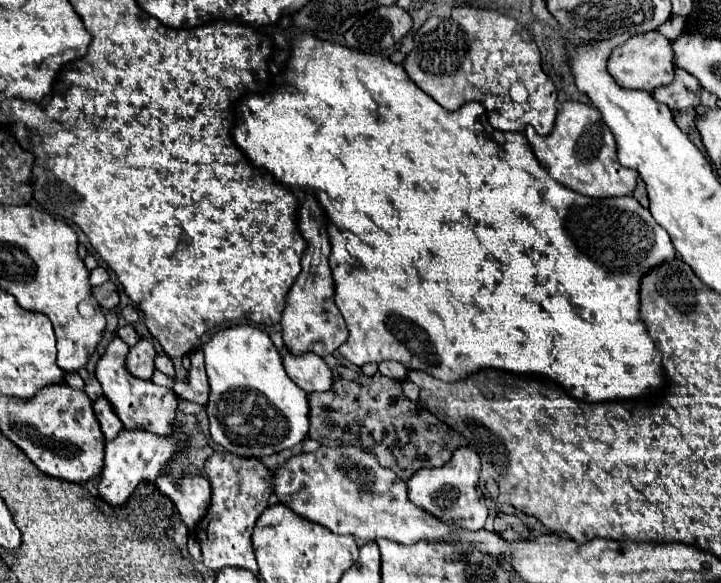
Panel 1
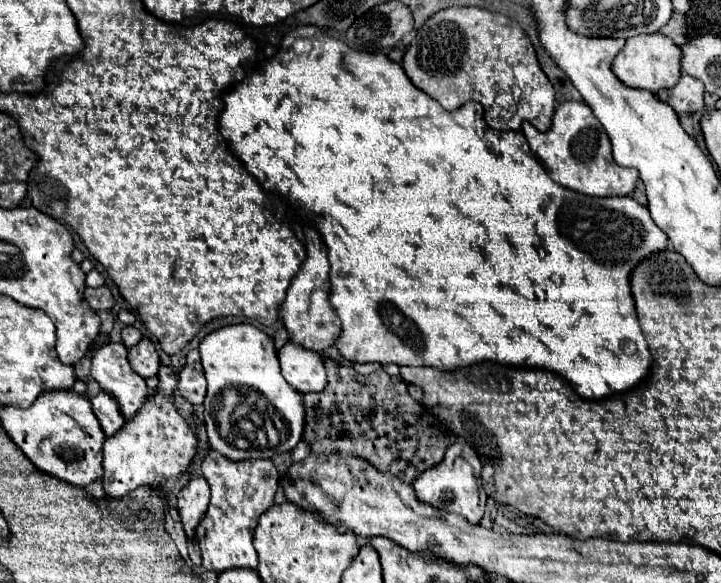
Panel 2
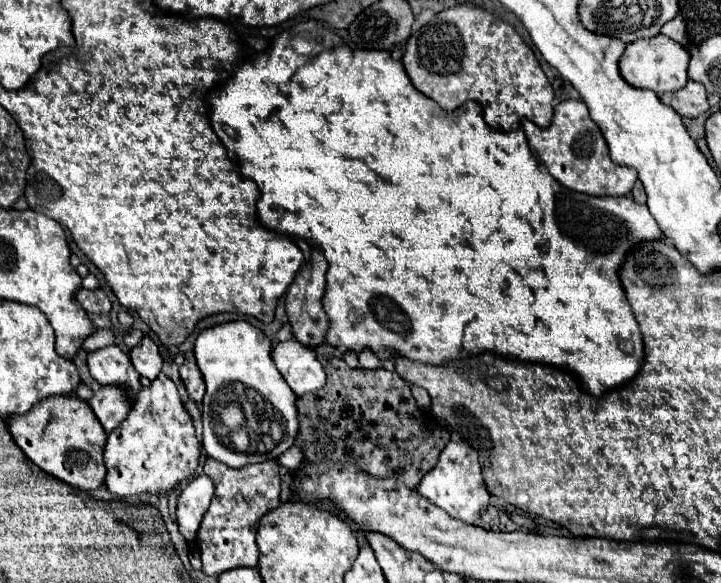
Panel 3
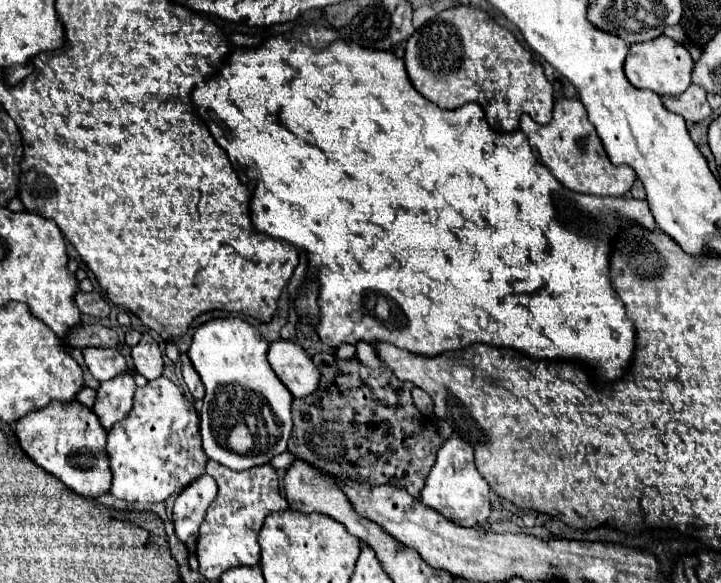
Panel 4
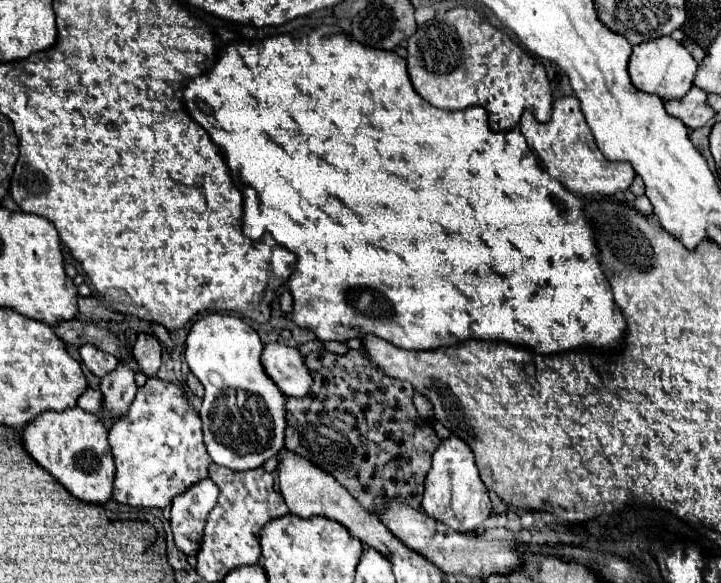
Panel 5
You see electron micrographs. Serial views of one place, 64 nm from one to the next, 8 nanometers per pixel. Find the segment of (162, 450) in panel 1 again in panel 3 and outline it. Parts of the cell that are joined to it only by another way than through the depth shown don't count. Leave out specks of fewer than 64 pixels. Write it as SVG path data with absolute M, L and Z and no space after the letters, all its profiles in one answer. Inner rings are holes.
M160 374L148 388L140 390L140 396L136 396L136 404L132 406L128 418L108 434L108 442L104 446L104 464L108 470L106 488L118 498L168 492L176 484L196 474L200 464L200 440L196 438L192 418L180 400L176 384L166 374Z

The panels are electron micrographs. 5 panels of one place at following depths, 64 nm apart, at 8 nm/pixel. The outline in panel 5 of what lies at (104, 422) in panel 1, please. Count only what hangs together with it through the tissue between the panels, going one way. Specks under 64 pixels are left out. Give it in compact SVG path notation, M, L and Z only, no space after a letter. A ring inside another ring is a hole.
M122 362L120 368L102 378L100 390L104 394L104 418L122 418L136 394L134 370Z

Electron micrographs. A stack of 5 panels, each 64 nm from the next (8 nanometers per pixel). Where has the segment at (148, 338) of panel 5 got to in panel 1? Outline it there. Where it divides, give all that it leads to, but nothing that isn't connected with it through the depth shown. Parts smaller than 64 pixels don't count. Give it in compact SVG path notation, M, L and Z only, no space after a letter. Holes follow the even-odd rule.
M140 340L136 346L130 348L126 356L126 368L142 380L150 380L154 372L154 358L156 358L156 348L150 340Z

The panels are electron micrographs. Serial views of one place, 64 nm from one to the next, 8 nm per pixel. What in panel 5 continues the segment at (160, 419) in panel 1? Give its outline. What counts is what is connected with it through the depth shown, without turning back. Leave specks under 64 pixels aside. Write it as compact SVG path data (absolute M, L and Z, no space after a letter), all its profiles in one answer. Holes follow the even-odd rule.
M82 344L80 346L80 356L82 356L82 362L86 364L86 368L92 374L96 374L98 378L112 372L118 364L118 360L114 356L102 352L100 348L94 348L94 344Z

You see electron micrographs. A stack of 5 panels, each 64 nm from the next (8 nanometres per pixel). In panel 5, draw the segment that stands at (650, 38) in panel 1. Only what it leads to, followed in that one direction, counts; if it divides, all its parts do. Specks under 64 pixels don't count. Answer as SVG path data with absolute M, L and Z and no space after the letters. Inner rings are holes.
M664 36L664 38L650 40L650 42L634 46L634 52L632 52L630 64L628 64L628 72L630 72L632 84L638 90L644 90L648 94L660 96L662 100L682 98L692 88L692 82L694 82L694 76L696 76L696 68L698 68L698 64L690 56L690 52L680 42L676 42L670 36Z

